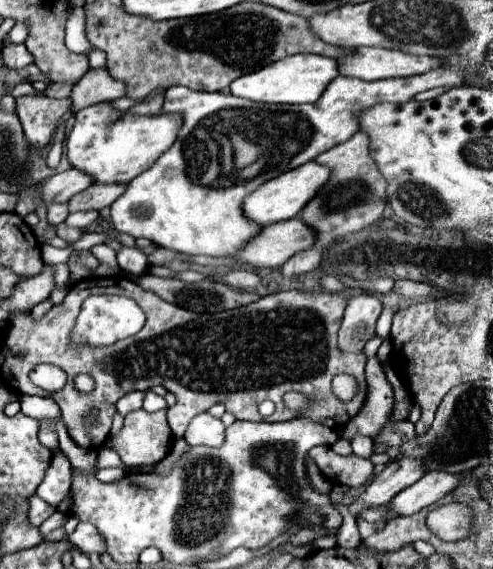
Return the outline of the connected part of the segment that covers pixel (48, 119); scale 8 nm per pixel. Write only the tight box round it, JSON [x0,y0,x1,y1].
[16,95,72,149]

